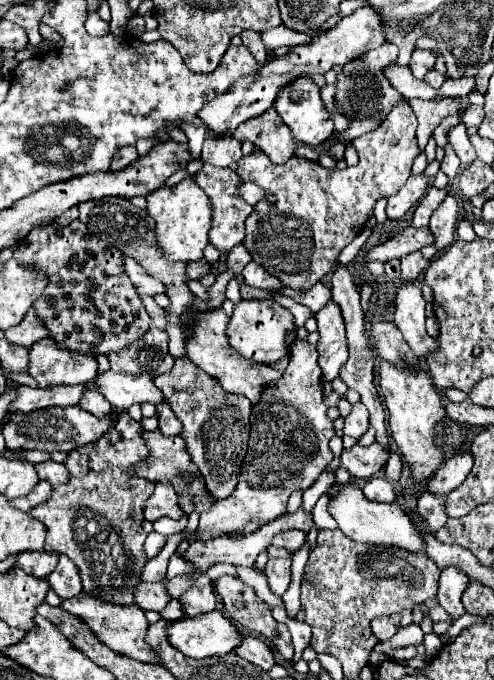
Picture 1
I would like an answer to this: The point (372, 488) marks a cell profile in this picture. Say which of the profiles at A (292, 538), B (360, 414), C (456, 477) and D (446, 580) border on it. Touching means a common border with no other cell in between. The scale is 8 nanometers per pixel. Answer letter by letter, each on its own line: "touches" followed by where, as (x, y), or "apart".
A: apart
B: apart
C: apart
D: apart

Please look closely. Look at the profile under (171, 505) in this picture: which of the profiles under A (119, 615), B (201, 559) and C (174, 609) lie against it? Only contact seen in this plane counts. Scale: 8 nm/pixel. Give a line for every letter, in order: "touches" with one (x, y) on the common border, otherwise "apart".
A: apart
B: apart
C: apart

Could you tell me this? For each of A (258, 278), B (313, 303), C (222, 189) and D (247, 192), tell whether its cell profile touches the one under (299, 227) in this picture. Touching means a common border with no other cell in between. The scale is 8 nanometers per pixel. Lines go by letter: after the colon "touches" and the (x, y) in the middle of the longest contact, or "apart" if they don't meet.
A: touches (268, 272)
B: touches (300, 290)
C: touches (244, 224)
D: touches (263, 189)

